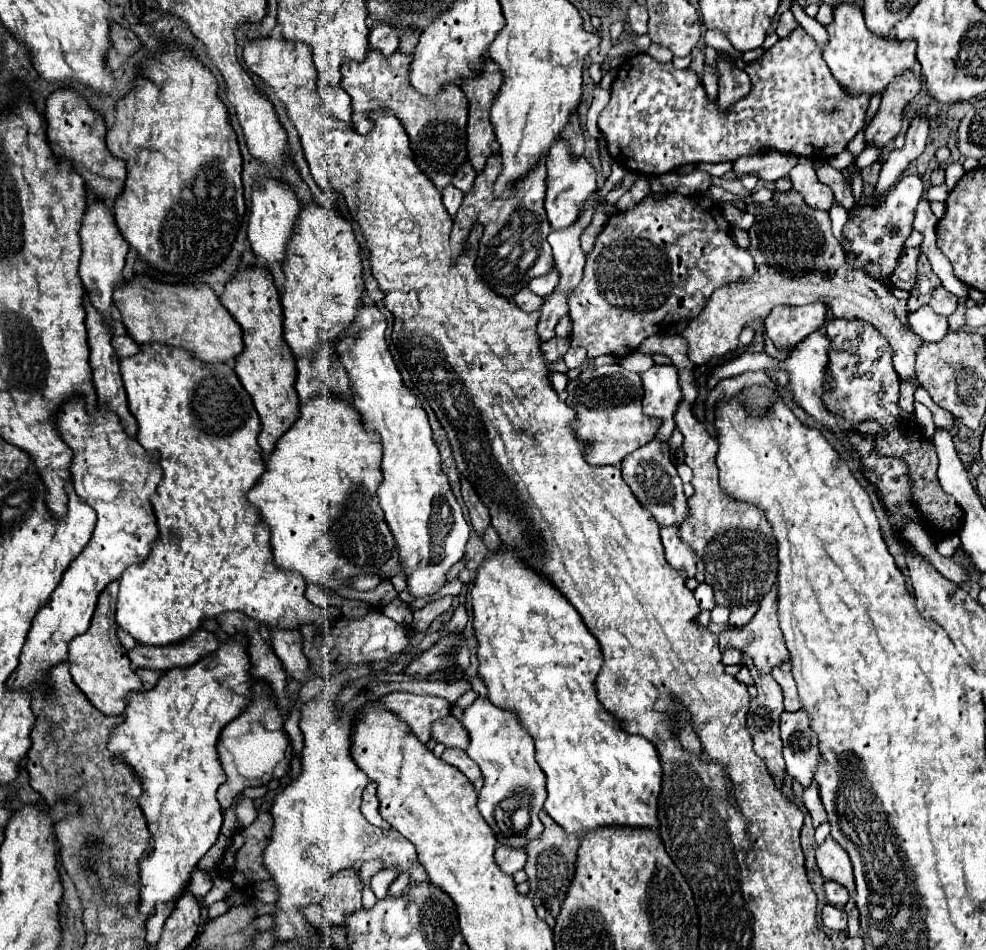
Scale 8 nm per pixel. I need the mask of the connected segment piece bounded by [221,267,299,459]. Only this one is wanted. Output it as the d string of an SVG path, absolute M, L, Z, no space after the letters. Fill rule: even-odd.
M251 267L235 273L225 287L221 303L243 329L245 351L235 361L235 373L245 385L245 391L251 395L261 417L263 429L259 433L259 447L263 449L263 457L269 459L277 439L299 419L299 397L295 391L297 365L295 355L283 339L281 297L273 285L273 275L263 273L259 267Z

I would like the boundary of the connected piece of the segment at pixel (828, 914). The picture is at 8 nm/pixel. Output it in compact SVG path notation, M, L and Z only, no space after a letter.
M827 903L823 907L821 919L823 919L823 925L827 929L831 929L831 931L845 931L847 929L847 915L841 909L837 909L835 905L831 905L831 903Z

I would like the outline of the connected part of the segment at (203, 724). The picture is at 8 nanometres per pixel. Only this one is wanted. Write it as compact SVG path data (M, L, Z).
M227 641L215 653L199 659L195 665L185 669L167 671L155 689L133 693L127 701L123 723L111 733L111 753L127 761L139 777L143 777L143 813L153 837L153 851L145 857L141 869L141 903L139 912L151 917L159 903L171 905L185 891L191 871L199 859L215 845L221 825L223 811L215 797L219 785L225 781L221 769L217 741L221 729L233 721L251 701L249 677L247 677L247 653L243 653L243 641Z

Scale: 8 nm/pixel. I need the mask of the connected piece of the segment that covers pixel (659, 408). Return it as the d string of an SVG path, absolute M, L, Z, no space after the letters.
M653 365L649 371L641 373L643 379L643 413L661 419L661 427L655 435L659 441L669 441L675 429L675 409L681 401L681 389L677 381L675 365Z

